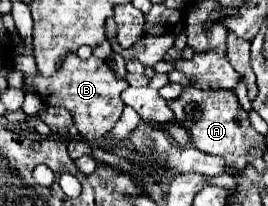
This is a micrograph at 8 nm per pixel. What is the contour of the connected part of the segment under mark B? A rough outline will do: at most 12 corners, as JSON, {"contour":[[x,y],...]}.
{"contour":[[71,53],[55,75],[25,75],[45,105],[67,109],[91,145],[125,107],[103,59]]}

